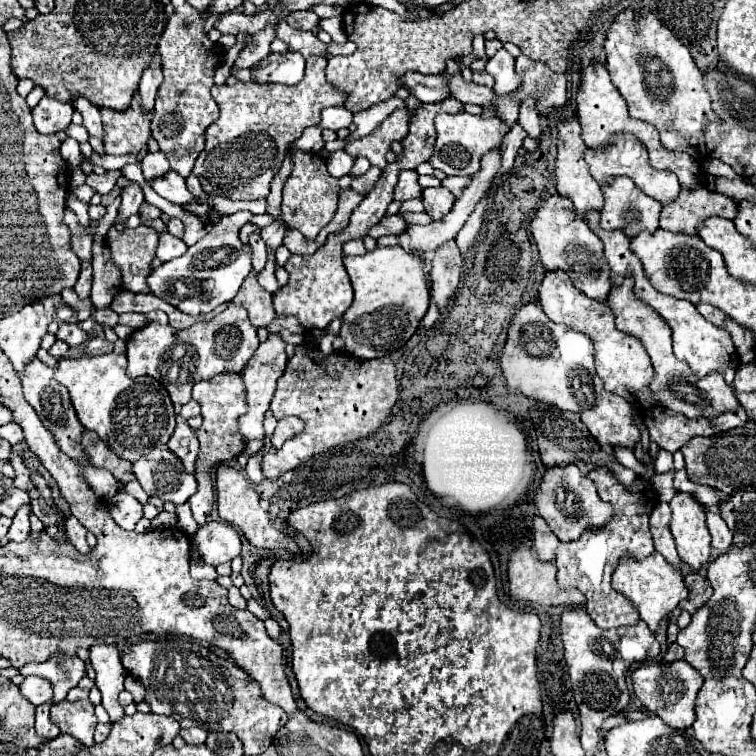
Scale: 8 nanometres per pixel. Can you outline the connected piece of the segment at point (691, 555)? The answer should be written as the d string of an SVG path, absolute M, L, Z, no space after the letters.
M678 492L670 500L672 522L670 532L674 536L678 554L692 570L700 570L710 560L710 534L706 528L704 506L690 494Z

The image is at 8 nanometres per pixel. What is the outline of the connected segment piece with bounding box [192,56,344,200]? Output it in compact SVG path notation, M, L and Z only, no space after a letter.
M310 56L306 58L306 76L296 86L286 84L258 84L258 82L236 82L234 86L214 86L212 98L220 106L220 118L206 130L206 148L196 158L192 174L200 178L202 188L208 194L226 194L230 200L258 200L268 196L270 182L278 174L282 160L302 130L320 124L320 110L324 106L342 106L344 96L340 90L332 88L324 76L326 58Z

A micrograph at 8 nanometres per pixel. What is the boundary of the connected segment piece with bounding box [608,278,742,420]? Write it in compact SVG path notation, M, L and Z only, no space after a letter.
M626 278L626 282L622 282L622 286L618 286L618 290L612 290L608 296L608 306L614 310L616 316L616 328L622 330L628 336L634 336L642 342L642 346L646 348L652 366L654 366L654 382L650 386L654 386L654 394L658 394L658 404L684 414L686 418L698 420L698 418L718 418L722 412L740 412L742 406L736 398L736 392L732 386L728 386L722 378L722 374L708 374L706 378L698 378L696 374L692 374L692 370L674 358L672 354L672 330L666 326L666 322L662 318L658 318L658 314L654 314L654 310L650 310L650 306L644 306L644 302L638 302L638 298L634 298L632 292L634 282L630 282L630 278Z

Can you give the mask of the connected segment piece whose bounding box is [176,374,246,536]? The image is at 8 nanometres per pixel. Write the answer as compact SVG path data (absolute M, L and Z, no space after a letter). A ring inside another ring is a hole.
M220 374L218 378L206 380L206 382L198 382L192 388L192 398L202 406L202 426L196 430L196 436L200 440L200 454L196 458L196 482L198 482L198 490L194 496L190 496L190 504L182 504L176 508L178 514L178 528L182 528L188 536L192 536L198 526L206 524L206 518L214 506L214 492L212 492L212 480L210 480L210 468L218 466L226 460L236 458L242 450L244 450L244 442L238 434L236 428L236 418L246 412L246 398L244 398L244 386L242 386L242 378L240 374ZM190 506L192 506L192 514L190 514ZM196 522L198 524L196 524Z

